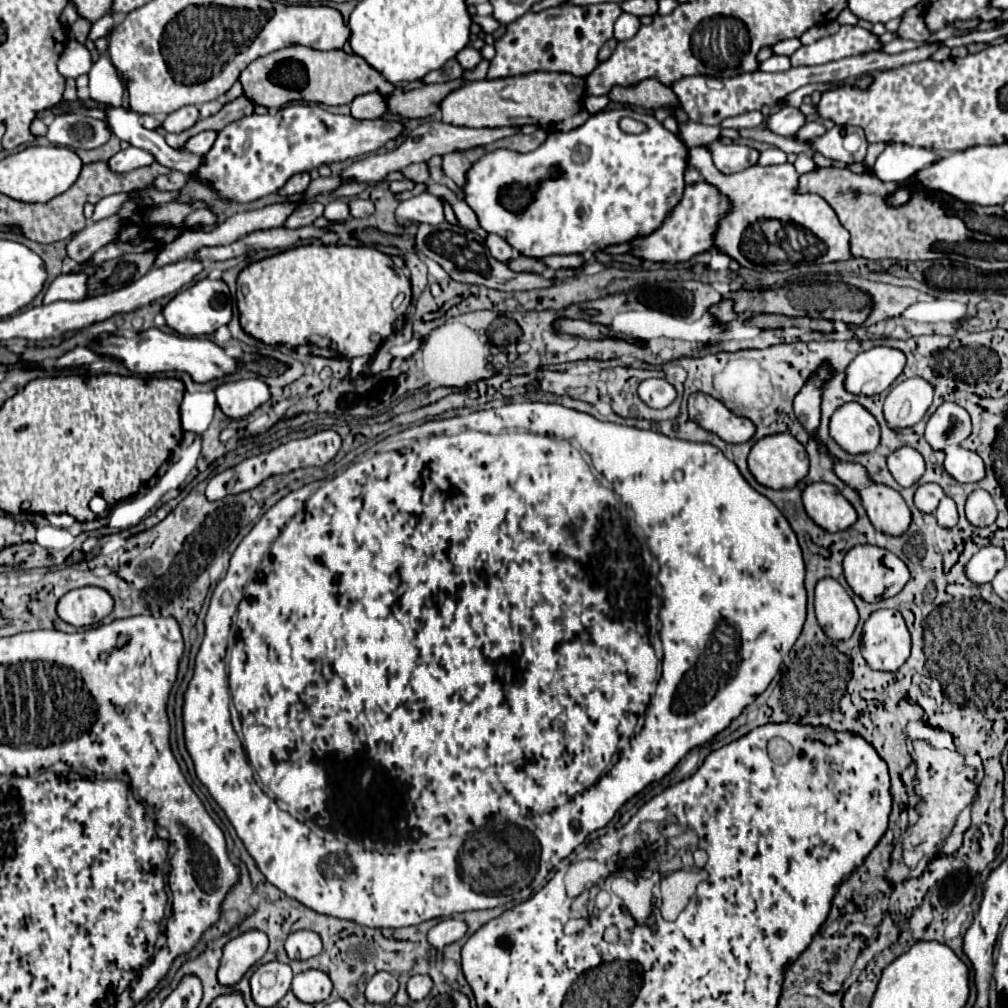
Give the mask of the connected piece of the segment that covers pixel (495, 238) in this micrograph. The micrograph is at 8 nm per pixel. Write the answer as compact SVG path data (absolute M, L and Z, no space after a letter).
M487 235L485 243L487 243L487 247L489 247L489 251L491 251L491 255L495 259L499 259L503 263L507 263L511 259L511 247L509 247L509 243L505 243L505 239L501 239L499 235Z

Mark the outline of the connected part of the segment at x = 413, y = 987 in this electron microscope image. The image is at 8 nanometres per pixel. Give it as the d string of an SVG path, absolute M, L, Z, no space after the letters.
M413 975L409 981L407 981L407 993L413 1001L421 1001L429 995L433 987L433 981L429 975Z

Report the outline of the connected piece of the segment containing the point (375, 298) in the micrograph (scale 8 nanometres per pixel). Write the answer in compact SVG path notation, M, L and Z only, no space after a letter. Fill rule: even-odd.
M303 245L303 247L293 247L293 249L287 249L287 251L281 251L277 255L271 255L267 259L261 259L261 261L255 261L251 265L247 265L239 277L237 277L237 307L239 307L239 321L241 321L241 327L247 335L263 341L265 345L293 345L293 347L299 347L299 345L317 345L317 347L329 347L333 351L337 351L339 355L347 357L347 359L353 359L353 357L361 357L361 355L371 355L377 351L377 347L393 333L393 323L399 315L404 315L412 298L412 290L410 280L395 269L391 257L383 255L381 251L373 249L373 247L349 247L349 245ZM403 293L405 298L399 307L399 311L395 311L391 307L391 301Z

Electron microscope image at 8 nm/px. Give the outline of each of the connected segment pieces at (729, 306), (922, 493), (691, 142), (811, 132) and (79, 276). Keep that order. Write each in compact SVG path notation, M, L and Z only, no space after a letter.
M721 301L719 305L713 305L713 307L711 307L711 313L713 313L717 319L721 319L721 321L729 321L729 319L735 317L735 313L733 313L733 303L731 303L731 301Z
M937 483L919 485L915 491L915 507L923 513L933 513L941 497L943 497L943 489Z
M695 121L679 123L679 137L687 147L707 147L709 143L717 141L721 135L721 127L717 125L701 125Z
M819 121L806 122L805 127L801 127L801 131L797 131L795 134L795 138L798 141L810 141L817 137L821 137L821 135L825 135L825 127L823 127L823 123Z
M61 273L45 289L43 303L79 301L89 295L89 273Z

